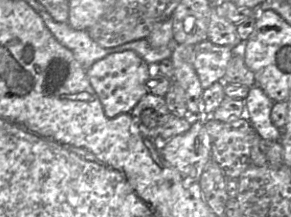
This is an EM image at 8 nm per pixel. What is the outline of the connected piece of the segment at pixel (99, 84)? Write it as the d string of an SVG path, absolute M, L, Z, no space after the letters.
M128 50L107 55L95 62L87 71L88 80L96 92L105 115L114 118L123 113L130 113L141 98L148 93L147 80L153 72L136 52Z

